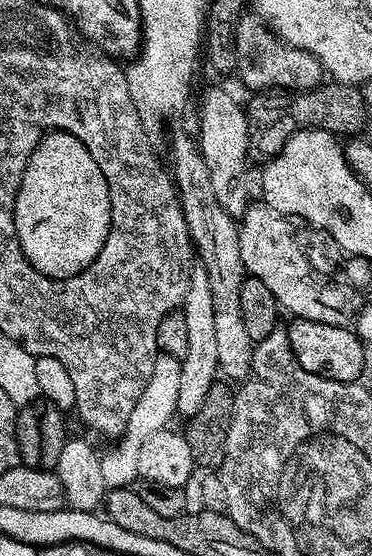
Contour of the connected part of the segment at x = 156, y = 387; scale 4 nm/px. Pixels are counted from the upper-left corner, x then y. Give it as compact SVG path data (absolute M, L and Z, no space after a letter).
M157 355L154 362L154 374L150 374L150 382L146 382L146 390L142 390L142 398L138 398L138 406L130 413L128 424L119 437L120 449L117 452L104 452L102 462L102 478L109 489L127 488L138 480L138 450L142 450L142 442L150 438L150 434L158 434L169 427L172 416L177 415L178 385L182 379L180 361L172 356Z

